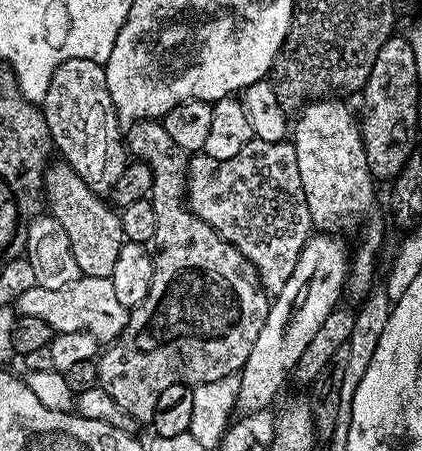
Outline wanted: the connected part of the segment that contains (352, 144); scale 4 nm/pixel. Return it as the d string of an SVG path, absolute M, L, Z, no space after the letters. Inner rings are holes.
M314 99L309 103L301 106L298 122L292 125L292 144L296 151L296 167L300 167L300 183L304 183L304 199L308 199L308 211L313 228L318 231L338 231L341 225L350 225L357 217L362 217L365 213L370 213L374 209L374 184L376 178L370 172L368 167L368 155L364 151L364 143L362 142L362 131L359 122L350 114L350 109L345 105L342 99Z

